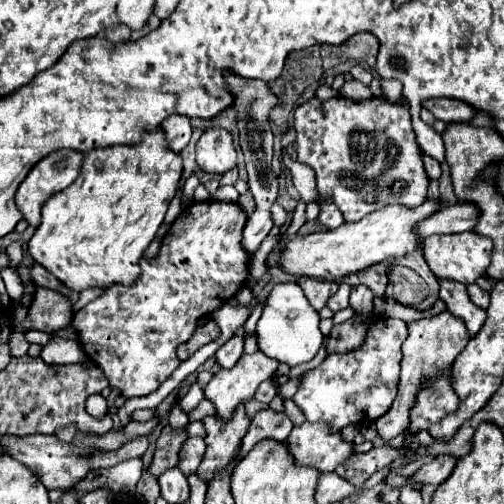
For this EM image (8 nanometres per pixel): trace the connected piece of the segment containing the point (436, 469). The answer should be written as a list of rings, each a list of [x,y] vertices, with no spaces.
[[[438,456],[438,458],[434,458],[432,462],[424,464],[424,466],[412,476],[412,480],[414,480],[414,482],[422,482],[422,484],[440,486],[440,484],[450,476],[450,472],[454,470],[456,462],[458,462],[458,460],[456,460],[454,456]]]

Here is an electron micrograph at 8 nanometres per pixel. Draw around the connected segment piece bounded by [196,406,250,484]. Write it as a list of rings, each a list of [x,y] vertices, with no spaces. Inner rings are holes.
[[[238,406],[230,422],[218,422],[218,418],[214,416],[206,416],[202,422],[208,430],[208,436],[206,436],[206,452],[196,474],[200,480],[210,484],[216,472],[226,470],[228,464],[234,460],[234,456],[240,452],[242,438],[248,432],[250,420],[244,412],[244,406]]]

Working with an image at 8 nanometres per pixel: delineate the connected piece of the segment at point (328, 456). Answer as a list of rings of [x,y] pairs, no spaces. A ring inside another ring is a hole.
[[[322,422],[294,426],[286,448],[294,454],[294,464],[312,466],[318,472],[334,472],[334,468],[352,454],[352,444],[344,442],[340,434],[330,434],[328,426],[322,426]]]

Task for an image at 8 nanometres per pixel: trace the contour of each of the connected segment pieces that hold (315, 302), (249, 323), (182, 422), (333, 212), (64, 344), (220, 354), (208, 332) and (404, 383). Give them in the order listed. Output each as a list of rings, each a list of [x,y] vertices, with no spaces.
[[[300,278],[298,284],[304,290],[304,294],[314,310],[322,310],[326,306],[328,298],[338,290],[336,282],[318,282],[312,278]]]
[[[258,302],[258,304],[252,308],[252,312],[250,312],[248,320],[244,322],[244,334],[246,334],[246,336],[254,334],[254,330],[256,330],[256,322],[258,322],[258,314],[260,314],[262,306],[264,306],[264,302]]]
[[[176,403],[171,409],[168,417],[169,425],[174,429],[183,428],[188,422],[187,414]]]
[[[322,196],[322,200],[320,200],[320,216],[318,216],[318,220],[326,228],[336,228],[336,226],[340,226],[344,222],[342,212],[336,208],[334,200],[328,198],[328,196]]]
[[[52,336],[50,344],[46,344],[40,352],[40,358],[50,364],[50,366],[58,366],[58,364],[74,364],[74,362],[82,362],[86,360],[86,354],[82,352],[78,342],[72,340],[64,340],[60,336]]]
[[[232,336],[232,338],[214,354],[216,364],[218,364],[220,368],[232,368],[232,366],[238,362],[238,358],[242,356],[242,350],[244,350],[244,338],[242,338],[242,336]]]
[[[210,320],[206,326],[198,328],[188,342],[184,342],[184,344],[178,346],[178,350],[176,350],[176,352],[178,352],[178,358],[180,358],[180,360],[186,360],[190,354],[194,354],[194,352],[196,352],[198,348],[202,348],[204,344],[216,340],[218,336],[220,336],[220,328],[218,328],[218,324],[216,324],[214,320]]]
[[[442,312],[434,318],[424,318],[418,322],[410,322],[408,324],[408,338],[402,346],[402,370],[400,370],[400,388],[398,388],[398,396],[392,404],[392,408],[378,418],[376,428],[378,428],[378,436],[382,440],[392,440],[398,434],[408,432],[410,428],[410,410],[416,404],[416,394],[424,388],[426,380],[434,378],[440,370],[446,370],[452,366],[454,358],[458,356],[458,352],[464,350],[464,346],[468,344],[468,334],[466,334],[466,326],[462,320],[454,318],[448,312]]]

